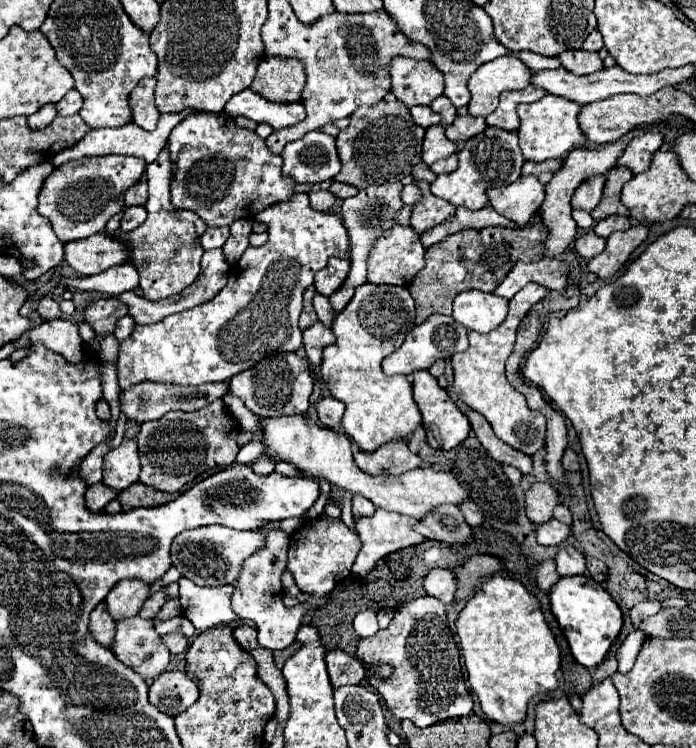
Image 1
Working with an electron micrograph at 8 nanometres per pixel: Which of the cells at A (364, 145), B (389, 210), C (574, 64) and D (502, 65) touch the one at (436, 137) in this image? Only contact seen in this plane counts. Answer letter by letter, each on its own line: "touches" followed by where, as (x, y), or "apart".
A: touches (421, 144)
B: apart
C: apart
D: apart

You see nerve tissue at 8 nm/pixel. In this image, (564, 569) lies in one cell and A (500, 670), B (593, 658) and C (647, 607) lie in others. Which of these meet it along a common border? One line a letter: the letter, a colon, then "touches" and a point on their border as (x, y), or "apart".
A: apart
B: touches (573, 576)
C: apart

